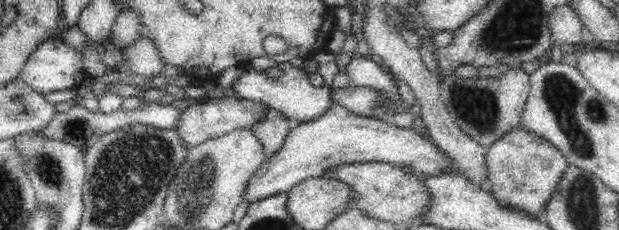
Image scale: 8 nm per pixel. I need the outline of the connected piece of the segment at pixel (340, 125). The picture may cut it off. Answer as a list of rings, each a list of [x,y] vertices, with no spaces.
[[[332,106],[315,120],[294,124],[282,148],[253,174],[244,193],[245,201],[252,203],[275,193],[290,192],[306,179],[328,177],[339,166],[363,162],[387,162],[400,168],[412,167],[413,171],[427,178],[441,174],[460,175],[452,159],[415,129],[395,126],[388,119],[358,117],[345,107]]]

